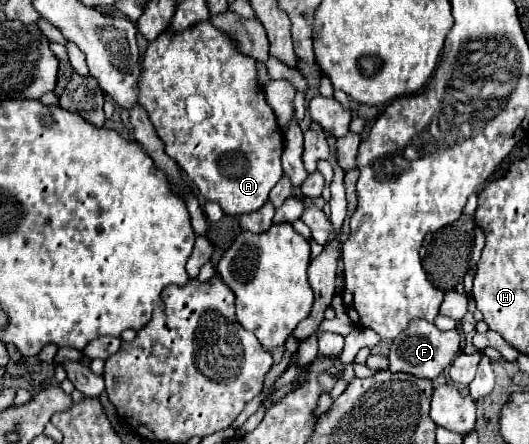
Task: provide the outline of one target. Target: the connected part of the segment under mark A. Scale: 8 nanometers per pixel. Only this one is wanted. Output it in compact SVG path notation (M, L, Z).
M203 21L177 35L163 33L151 41L141 67L139 105L147 109L157 135L165 143L165 153L185 171L207 201L221 203L223 211L235 217L253 213L267 203L269 191L283 175L283 133L257 81L255 59L241 57L231 39L213 27L211 21Z

